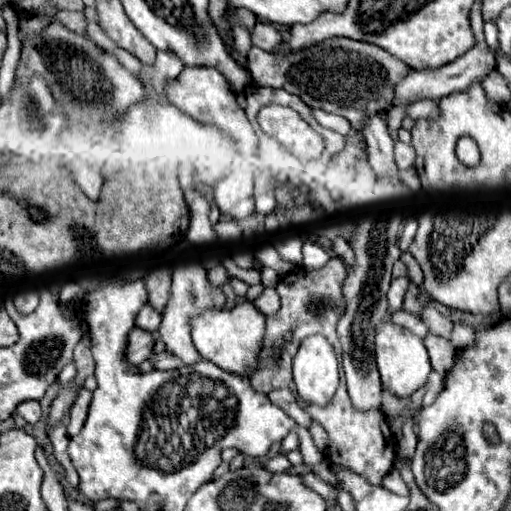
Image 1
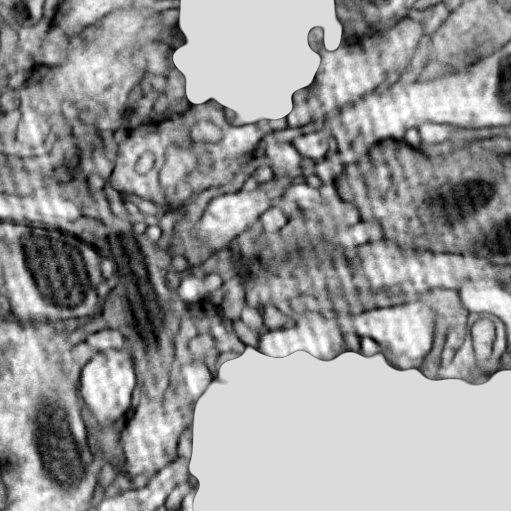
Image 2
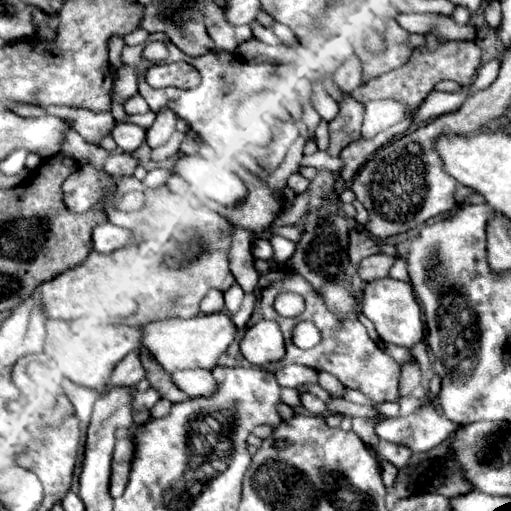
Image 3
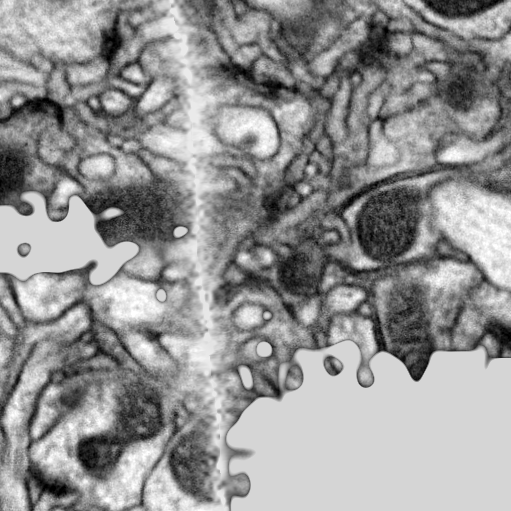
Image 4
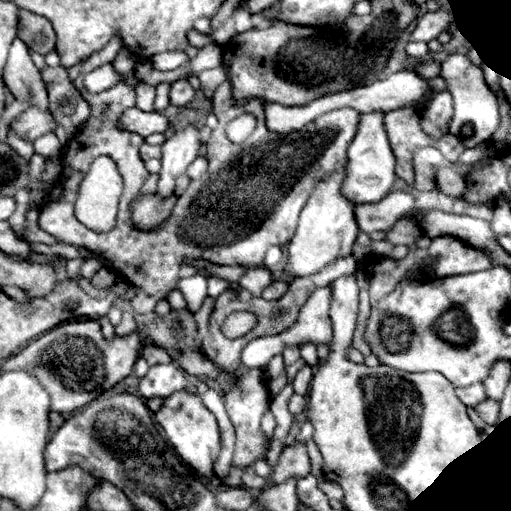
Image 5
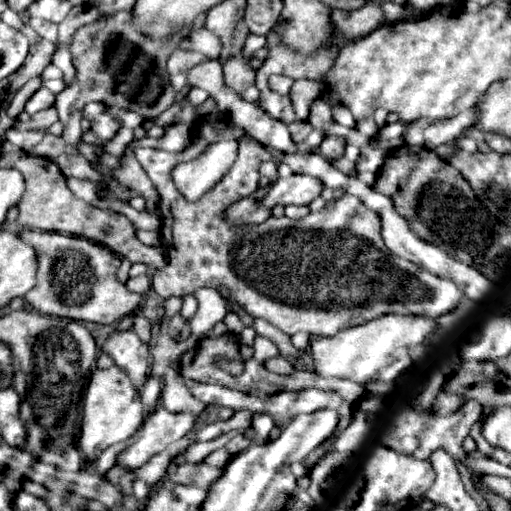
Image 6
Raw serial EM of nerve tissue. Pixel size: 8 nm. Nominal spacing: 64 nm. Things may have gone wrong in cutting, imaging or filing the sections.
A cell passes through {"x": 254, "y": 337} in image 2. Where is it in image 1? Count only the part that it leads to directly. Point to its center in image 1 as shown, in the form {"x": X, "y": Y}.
{"x": 268, "y": 303}

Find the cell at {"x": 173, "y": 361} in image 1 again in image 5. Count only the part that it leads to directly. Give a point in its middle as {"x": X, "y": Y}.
{"x": 404, "y": 232}

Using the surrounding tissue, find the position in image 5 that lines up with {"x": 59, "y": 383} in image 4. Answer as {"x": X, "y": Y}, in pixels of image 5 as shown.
{"x": 426, "y": 246}

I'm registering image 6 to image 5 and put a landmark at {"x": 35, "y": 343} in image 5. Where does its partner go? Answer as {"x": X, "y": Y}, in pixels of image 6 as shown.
{"x": 52, "y": 235}

